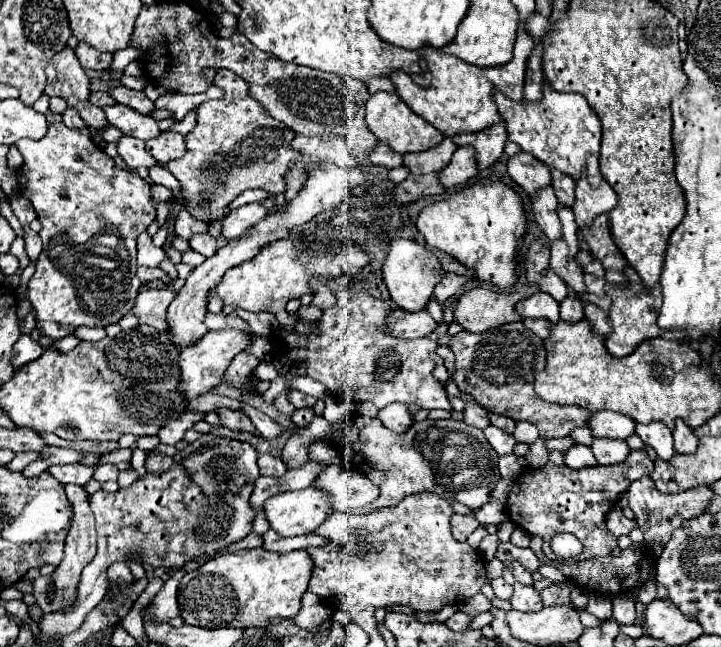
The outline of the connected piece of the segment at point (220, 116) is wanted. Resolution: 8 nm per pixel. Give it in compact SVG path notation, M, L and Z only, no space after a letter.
M219 70L215 83L225 89L224 96L199 106L197 126L185 136L185 156L167 164L167 170L181 182L185 210L207 224L221 220L227 206L249 188L263 188L269 194L285 192L283 176L289 170L289 162L299 156L289 146L295 132L271 118L247 94L247 84L237 74Z

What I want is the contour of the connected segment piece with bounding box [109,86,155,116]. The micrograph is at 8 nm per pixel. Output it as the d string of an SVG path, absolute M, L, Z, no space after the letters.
M119 86L119 88L113 88L109 94L115 98L115 102L133 108L139 114L151 116L155 112L155 104L143 92L139 92L139 90L129 90L125 86Z

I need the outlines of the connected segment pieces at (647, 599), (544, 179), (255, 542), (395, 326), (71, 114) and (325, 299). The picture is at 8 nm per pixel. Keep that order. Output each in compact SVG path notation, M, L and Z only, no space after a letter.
M648 581L640 588L638 602L649 604L657 598L657 588L652 581Z
M519 152L517 156L509 158L509 176L513 182L517 182L529 196L535 196L537 190L551 184L551 172L545 168L545 164L537 162L531 154Z
M249 534L245 540L241 540L237 544L231 544L223 552L235 552L235 550L243 550L243 548L259 548L261 546L261 538L263 536L259 536L259 534Z
M395 308L389 312L387 324L385 324L387 334L393 334L395 338L405 338L405 340L423 338L423 336L431 334L435 328L437 328L437 324L427 310L405 312L401 308Z
M68 107L61 116L62 121L65 122L69 128L83 128L83 126L85 126L77 110L72 107Z
M313 280L313 288L317 290L317 294L315 294L315 298L313 298L313 306L317 306L317 308L321 308L321 310L325 310L325 308L329 308L329 306L335 306L335 302L337 302L337 298L333 296L333 292L321 282L321 280Z

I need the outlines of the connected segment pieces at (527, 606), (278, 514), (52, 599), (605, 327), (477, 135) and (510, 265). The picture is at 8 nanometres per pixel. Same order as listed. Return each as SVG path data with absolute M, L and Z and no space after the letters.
M515 582L515 594L511 598L511 606L513 610L519 610L519 612L537 612L543 608L543 602L539 592L533 586Z
M313 486L275 494L265 502L267 520L281 536L313 534L333 512L335 506L331 494Z
M67 484L65 492L67 492L67 498L69 498L73 512L75 512L75 518L73 518L73 524L71 524L71 530L69 530L69 536L67 536L67 542L65 542L65 558L57 566L55 574L39 576L39 578L33 580L33 596L37 598L37 604L43 610L43 614L67 610L69 606L73 606L73 602L77 600L77 584L79 584L79 578L81 578L81 570L95 556L97 534L95 534L95 518L91 514L89 502L87 502L87 492L85 492L83 486L77 486L77 484Z
M585 304L585 320L591 322L595 334L609 334L609 316L595 304Z
M499 122L497 126L485 128L483 132L467 132L467 134L457 134L453 138L453 142L457 146L475 148L475 158L477 158L479 170L489 168L491 164L495 164L501 158L505 140L507 140L507 130L505 130L503 122Z
M483 178L447 200L435 202L419 214L417 230L425 236L427 246L457 258L477 280L491 282L499 288L511 288L517 280L515 254L517 244L525 238L527 218L521 198L503 182Z

